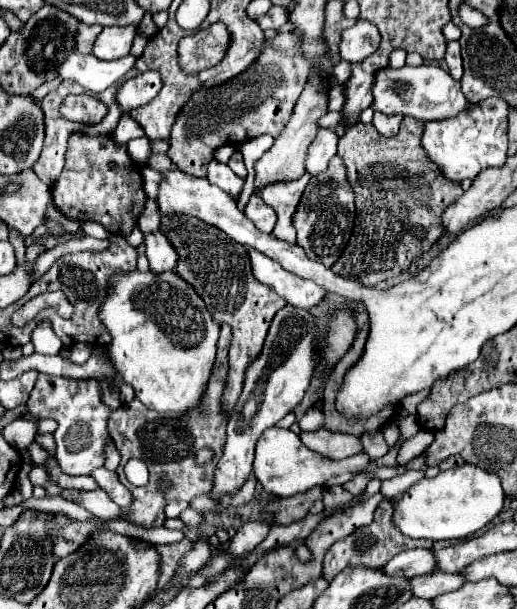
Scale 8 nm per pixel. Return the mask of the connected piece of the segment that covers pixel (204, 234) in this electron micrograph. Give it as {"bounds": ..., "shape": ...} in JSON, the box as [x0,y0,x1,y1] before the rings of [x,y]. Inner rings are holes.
{"bounds":[161,215,287,417],"shape":[[[175,215],[161,219],[161,231],[169,237],[179,253],[177,273],[195,287],[195,291],[205,301],[211,317],[215,321],[229,323],[233,329],[233,339],[229,347],[229,373],[223,391],[223,417],[229,417],[243,389],[247,365],[255,361],[255,357],[259,357],[275,313],[287,303],[271,287],[255,281],[247,249],[231,241],[219,229],[189,215]]]}

